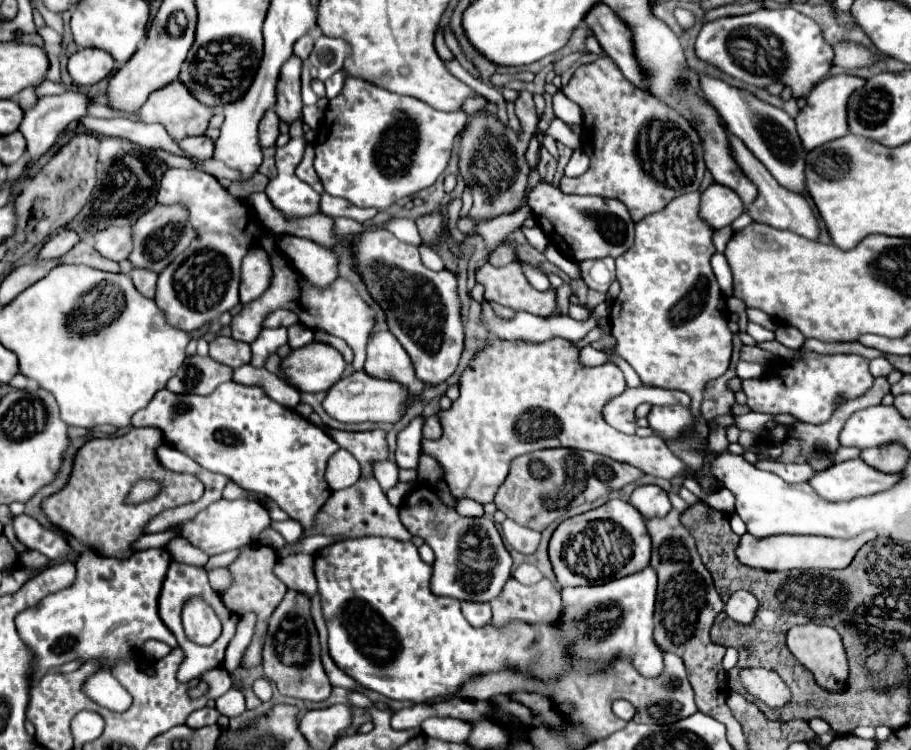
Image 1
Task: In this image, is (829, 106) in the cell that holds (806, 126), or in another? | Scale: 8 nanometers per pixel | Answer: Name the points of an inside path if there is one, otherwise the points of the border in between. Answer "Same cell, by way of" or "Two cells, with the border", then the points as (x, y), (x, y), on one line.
Same cell, by way of (819, 117)

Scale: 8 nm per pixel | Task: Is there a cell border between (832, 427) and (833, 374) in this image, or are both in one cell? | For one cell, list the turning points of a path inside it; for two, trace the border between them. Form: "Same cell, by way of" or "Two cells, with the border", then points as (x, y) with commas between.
Two cells, with the border (798, 423), (824, 424), (827, 420), (831, 419), (840, 403)

